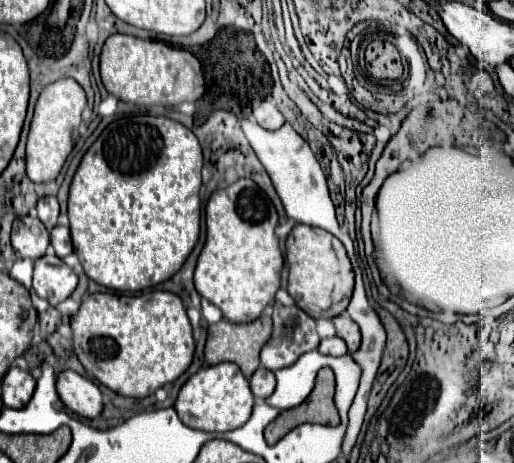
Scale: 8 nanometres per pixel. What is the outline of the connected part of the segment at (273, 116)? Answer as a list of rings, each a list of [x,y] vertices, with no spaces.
[[[262,101],[262,103],[254,109],[254,117],[256,117],[256,121],[258,121],[262,127],[266,127],[266,129],[270,129],[270,131],[280,129],[280,127],[284,125],[284,117],[282,117],[282,113],[278,111],[278,107],[276,107],[272,101]]]

